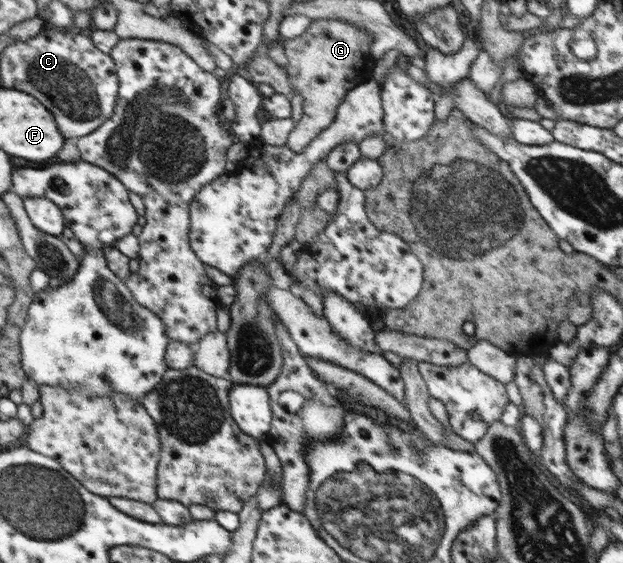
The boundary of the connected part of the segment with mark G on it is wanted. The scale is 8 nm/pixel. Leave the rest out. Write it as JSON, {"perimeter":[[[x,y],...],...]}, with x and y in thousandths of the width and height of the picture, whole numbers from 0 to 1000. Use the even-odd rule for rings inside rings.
{"perimeter":[[[536,30],[501,36],[494,50],[470,69],[451,71],[467,155],[486,172],[486,204],[464,236],[461,259],[474,272],[483,272],[504,250],[512,236],[538,218],[544,187],[557,165],[596,140],[602,105],[592,91],[597,66],[587,52],[576,52],[559,37],[539,36]]]}

